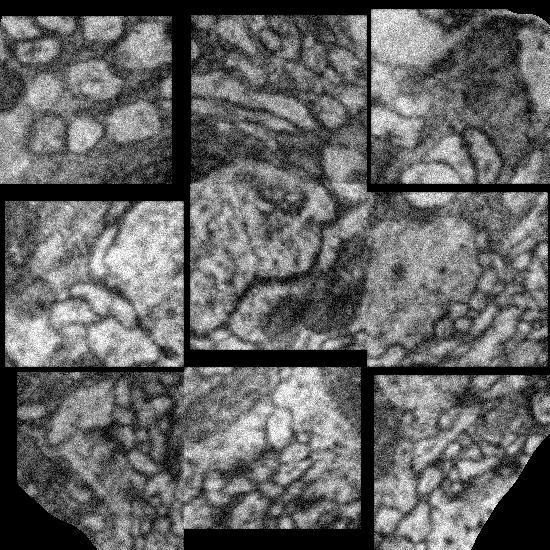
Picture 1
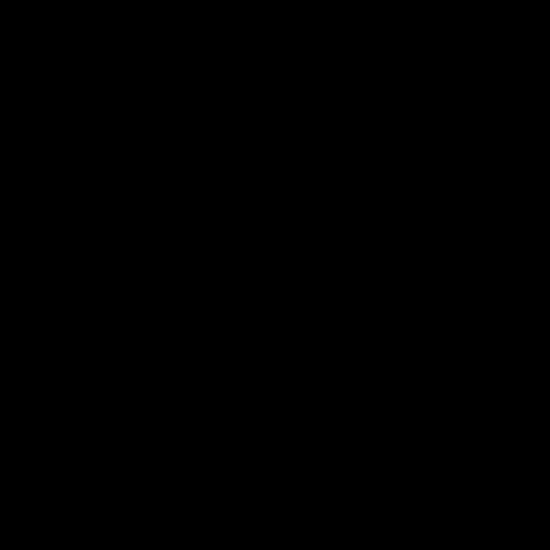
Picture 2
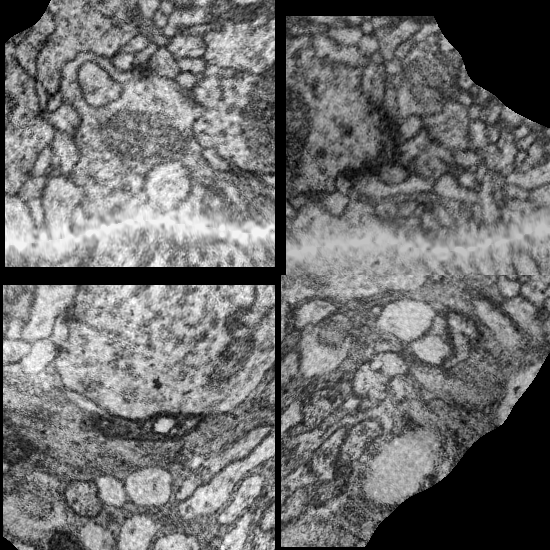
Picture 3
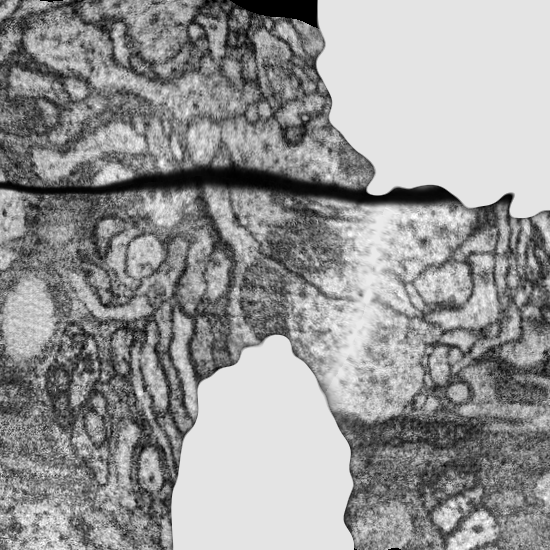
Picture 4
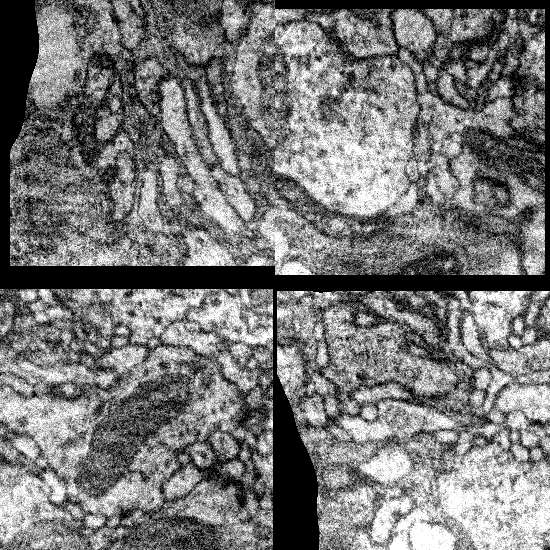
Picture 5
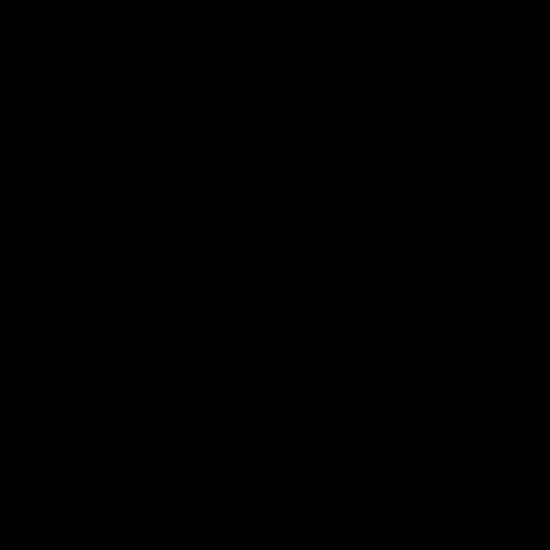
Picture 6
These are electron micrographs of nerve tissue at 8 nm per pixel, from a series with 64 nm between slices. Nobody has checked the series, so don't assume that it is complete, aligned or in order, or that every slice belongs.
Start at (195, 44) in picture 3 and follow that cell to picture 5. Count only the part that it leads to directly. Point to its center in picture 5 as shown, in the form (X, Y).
(227, 448)

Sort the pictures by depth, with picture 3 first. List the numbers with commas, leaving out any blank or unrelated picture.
3, 1, 5, 4

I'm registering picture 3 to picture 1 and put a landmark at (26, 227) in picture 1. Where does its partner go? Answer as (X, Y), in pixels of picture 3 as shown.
(12, 430)

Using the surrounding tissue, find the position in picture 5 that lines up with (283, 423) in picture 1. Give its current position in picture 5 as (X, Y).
(177, 480)

